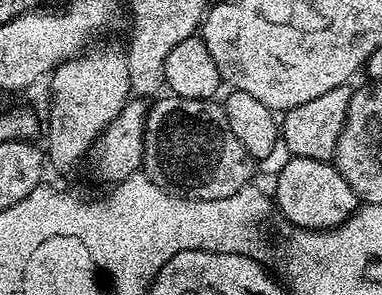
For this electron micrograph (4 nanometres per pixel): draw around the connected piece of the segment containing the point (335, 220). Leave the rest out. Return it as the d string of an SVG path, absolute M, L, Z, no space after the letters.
M289 156L286 164L277 172L277 204L275 200L275 208L278 208L287 219L294 225L297 230L324 230L326 228L338 228L344 220L348 220L359 207L359 201L355 190L351 190L351 186L347 186L347 178L343 178L343 174L339 174L336 164L328 160L316 160L315 158L299 158L298 156Z

